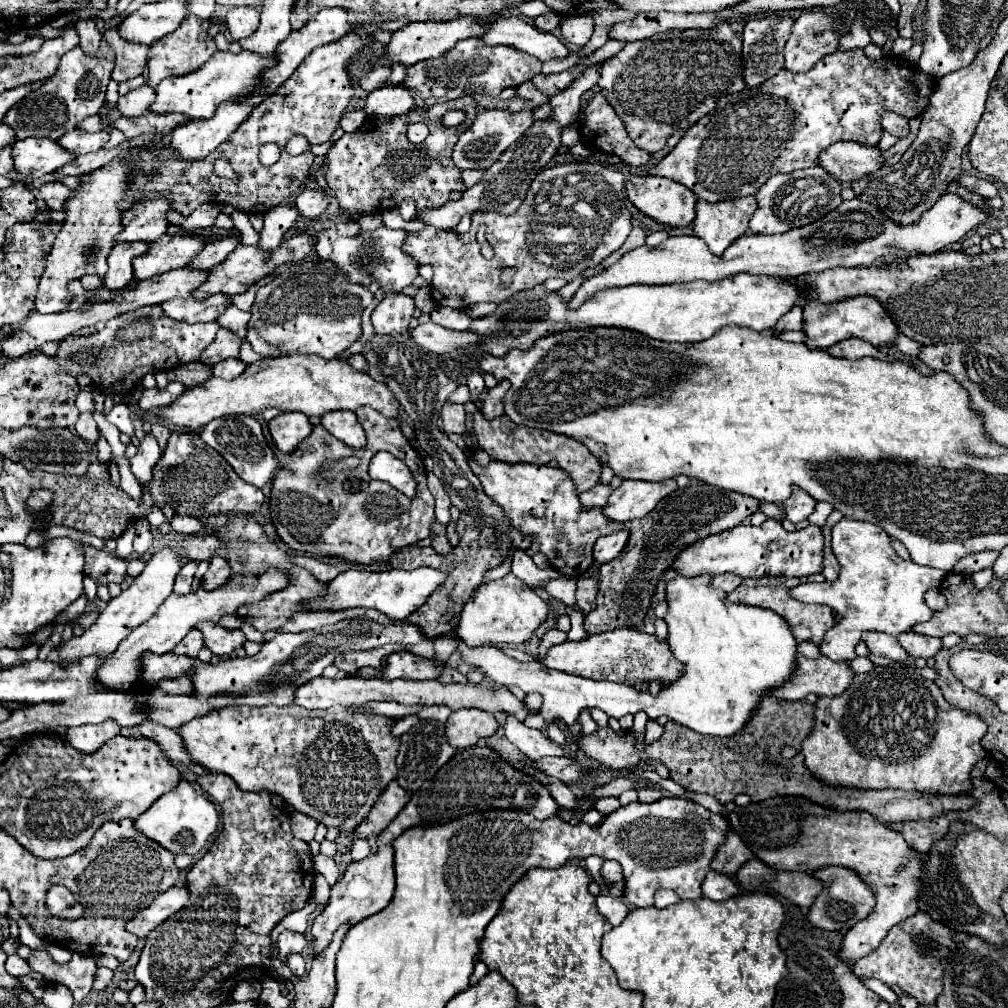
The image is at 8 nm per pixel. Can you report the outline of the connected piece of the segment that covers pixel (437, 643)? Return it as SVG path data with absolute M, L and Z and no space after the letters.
M452 636L436 638L436 640L434 640L434 652L436 652L436 654L434 654L434 662L436 662L436 664L444 664L454 650L456 650L456 642L454 642Z

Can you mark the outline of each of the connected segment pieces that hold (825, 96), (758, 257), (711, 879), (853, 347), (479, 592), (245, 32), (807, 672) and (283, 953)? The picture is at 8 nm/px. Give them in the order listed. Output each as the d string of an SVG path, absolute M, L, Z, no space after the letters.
M862 48L848 52L836 50L824 56L824 60L820 60L810 72L794 74L782 68L776 76L772 76L772 80L766 80L756 88L746 88L720 98L716 108L690 126L676 148L662 162L650 168L650 174L680 182L706 202L756 194L758 188L774 174L788 174L798 168L816 166L820 152L834 142L856 140L862 144L878 144L882 132L880 114L884 110L892 110L908 120L916 118L926 110L934 88L936 80L928 78L928 74L920 72L914 64L906 64L906 58L902 56L882 56L880 60L870 60Z
M944 194L928 212L922 214L920 222L912 226L896 226L890 218L882 216L878 208L854 198L844 200L824 218L808 226L788 230L784 234L744 234L736 242L732 242L720 256L712 254L704 240L696 236L672 236L656 248L638 246L626 252L614 266L602 270L592 278L586 278L568 302L568 308L580 308L584 300L592 298L600 290L630 284L676 284L692 280L714 282L738 272L768 274L780 278L804 278L808 274L824 272L838 266L868 266L878 256L884 256L894 248L902 248L910 254L934 254L964 238L964 234L968 234L978 224L984 224L986 216L986 212L980 212L976 206L960 200L958 196Z
M710 870L702 884L704 896L710 900L727 900L739 893L738 884L728 874Z
M848 338L848 340L842 340L834 346L828 348L828 354L830 356L836 356L836 358L848 358L848 360L858 360L858 358L864 358L864 356L878 356L878 348L872 346L870 342L866 340L860 340L860 338Z
M508 572L500 580L492 580L476 588L476 592L464 602L456 634L460 634L468 646L504 648L506 644L522 644L530 640L532 632L546 620L546 614L548 604L518 576Z
M234 6L232 10L228 10L224 22L226 22L232 38L240 40L240 38L248 38L252 32L256 32L260 14L254 6Z
M800 656L792 680L772 690L772 694L784 700L802 700L808 694L838 696L848 688L848 684L852 684L854 676L856 674L850 668L848 660L832 662L826 656L820 656L816 660Z
M285 930L279 935L277 944L278 948L280 948L278 958L284 960L288 954L292 954L292 952L302 952L302 950L304 950L304 946L306 946L306 936L300 934L300 932Z

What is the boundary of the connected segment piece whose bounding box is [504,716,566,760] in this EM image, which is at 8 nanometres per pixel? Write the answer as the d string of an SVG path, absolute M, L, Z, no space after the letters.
M504 716L504 732L510 738L510 742L532 760L540 760L540 758L546 758L546 756L564 756L566 754L544 732L524 726L514 716Z

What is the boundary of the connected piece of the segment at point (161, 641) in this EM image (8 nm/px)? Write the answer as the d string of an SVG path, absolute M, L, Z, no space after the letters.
M266 568L262 574L254 574L254 572L250 572L250 574L232 574L228 578L228 582L222 584L216 590L206 590L202 586L202 582L198 582L196 590L190 592L190 596L178 596L176 592L172 592L160 604L156 614L148 622L134 628L130 632L130 636L120 642L116 652L98 670L100 672L98 678L106 686L118 686L118 688L124 686L124 688L128 688L140 676L140 656L146 650L150 650L154 654L166 654L166 652L174 650L174 646L186 636L186 632L190 628L194 628L200 620L220 622L222 616L236 614L240 606L260 602L260 600L264 600L264 596L270 596L272 592L280 592L282 588L288 588L288 584L290 584L290 574L288 572L280 572L278 568Z

